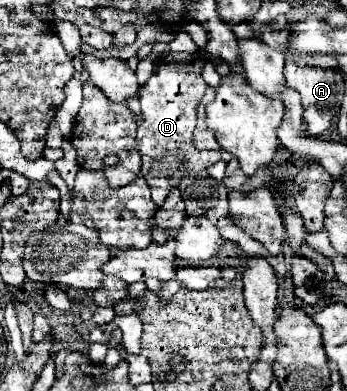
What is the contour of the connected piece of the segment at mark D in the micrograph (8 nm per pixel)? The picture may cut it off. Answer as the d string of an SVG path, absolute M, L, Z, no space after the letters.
M170 52L159 61L155 74L139 90L141 100L141 122L135 134L137 150L143 160L141 174L147 180L153 202L161 206L171 188L179 186L181 178L209 168L221 160L221 154L213 150L197 150L193 146L193 130L197 124L197 104L207 90L205 80L201 78L203 54L195 52Z

